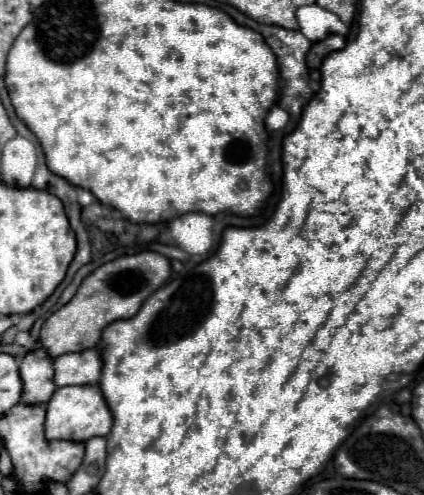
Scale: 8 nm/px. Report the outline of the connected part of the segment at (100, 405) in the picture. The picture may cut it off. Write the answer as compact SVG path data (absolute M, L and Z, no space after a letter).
M98 385L84 387L60 387L46 403L44 435L46 441L78 441L84 443L92 437L106 437L112 429L112 413L100 393Z

